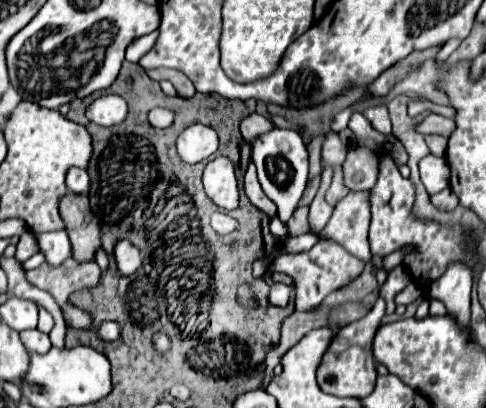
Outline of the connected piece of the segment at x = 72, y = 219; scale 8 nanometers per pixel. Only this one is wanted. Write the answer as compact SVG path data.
M68 192L60 200L60 214L72 242L74 260L92 262L96 250L102 246L102 240L100 240L100 224L90 208L88 196Z

